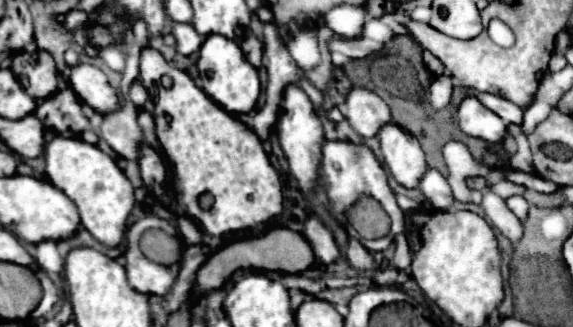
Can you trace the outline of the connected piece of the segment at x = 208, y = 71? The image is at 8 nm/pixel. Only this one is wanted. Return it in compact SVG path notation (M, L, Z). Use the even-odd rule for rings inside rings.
M210 34L198 54L198 70L204 92L230 114L248 114L254 110L260 96L260 78L254 66L250 66L234 40L220 34Z

